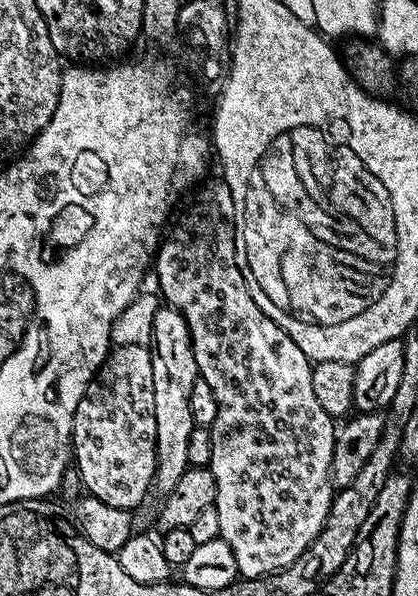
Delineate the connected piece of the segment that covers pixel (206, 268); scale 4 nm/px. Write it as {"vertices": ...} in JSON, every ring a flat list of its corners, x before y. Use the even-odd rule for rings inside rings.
{"vertices":[[216,177,213,183,204,181,195,188,196,196,192,199,192,208,181,217,176,223,176,228,172,232,167,232,166,238,159,244,158,250,154,256,154,268,156,267,156,275,160,278,159,294,162,296,163,302,169,307,176,308,177,311,184,312,184,319,188,323,190,329,190,337,192,338,192,348,194,349,194,361,200,370,200,378,206,381,206,385,210,385,210,393,214,393,214,401,217,405,217,413,210,428,212,433,212,462,210,470,214,477,214,485,216,486,216,501,215,506,218,509,218,529,220,530,220,538,224,539,226,545,230,547,234,558,237,562,238,576,245,579,263,579,266,575,275,575,281,571,283,567,288,567,294,561,298,561,298,557,302,557,302,553,310,545,310,541,314,541,314,537,318,537,318,533,322,529,322,525,326,521,326,517,330,513,330,505,334,498,334,484,332,482,332,454,334,453,334,441,336,440,337,424,332,416,326,413,326,409,322,409,322,405,318,405,318,397,314,397,314,385,312,384,312,368,313,360,306,357,306,353,302,353,302,349,298,349,298,345,294,345,294,341,286,334,279,325,274,321,270,321,270,317,266,317,266,313,262,313,262,309,258,309,258,305,254,305,254,297,250,297,250,289,248,282,244,279,244,273,236,260,236,214,234,213,234,197,230,193,230,189,224,184,223,178]]}

